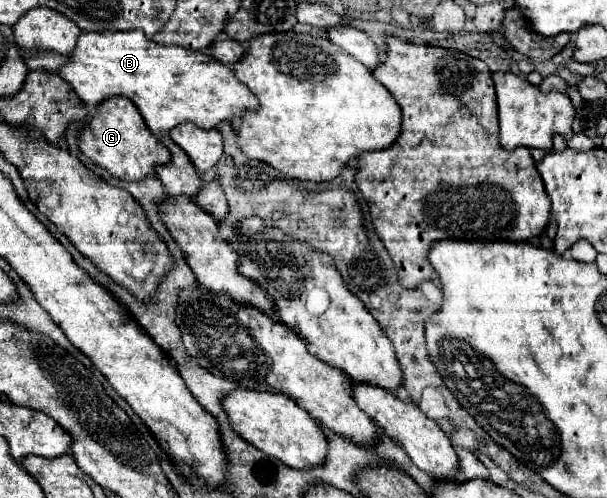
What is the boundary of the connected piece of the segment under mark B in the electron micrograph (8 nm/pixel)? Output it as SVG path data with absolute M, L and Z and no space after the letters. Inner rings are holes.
M139 30L81 32L69 62L59 66L57 74L91 106L99 106L113 96L129 98L155 136L161 136L161 132L165 134L183 122L211 130L217 128L219 122L259 106L257 98L237 80L233 70L213 60L211 54L163 46L147 40Z

